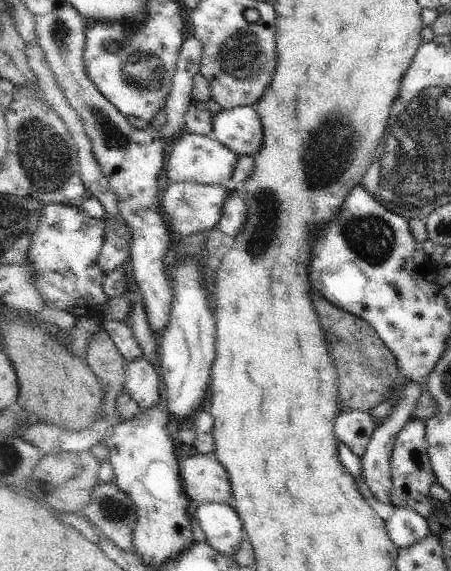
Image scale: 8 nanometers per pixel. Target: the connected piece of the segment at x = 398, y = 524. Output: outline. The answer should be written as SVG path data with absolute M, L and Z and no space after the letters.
M397 507L387 524L392 540L401 550L419 545L432 533L428 520L412 507Z

